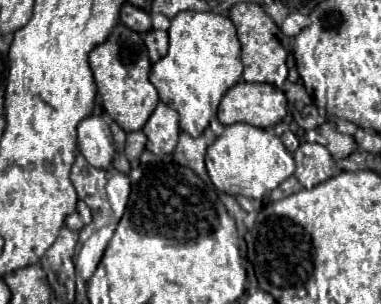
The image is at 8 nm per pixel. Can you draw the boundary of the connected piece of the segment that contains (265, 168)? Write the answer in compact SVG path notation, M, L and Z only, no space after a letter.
M234 123L234 125L228 125L224 129L224 135L218 137L208 147L206 169L208 169L208 175L210 175L210 179L212 179L212 183L216 185L218 191L224 191L228 195L244 195L244 197L252 197L252 199L262 199L272 189L276 189L284 179L288 179L294 173L296 167L294 167L292 155L288 153L288 149L280 141L280 137L276 137L272 131L258 129L258 127L248 125L248 123Z

